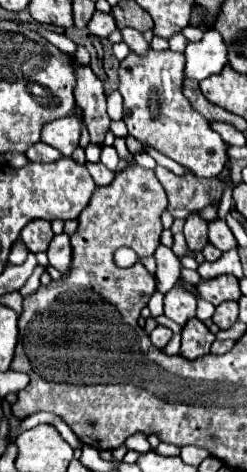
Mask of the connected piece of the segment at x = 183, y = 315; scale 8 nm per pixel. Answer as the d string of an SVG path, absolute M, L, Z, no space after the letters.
M174 287L164 295L164 315L184 327L192 317L196 317L196 297L180 287Z

